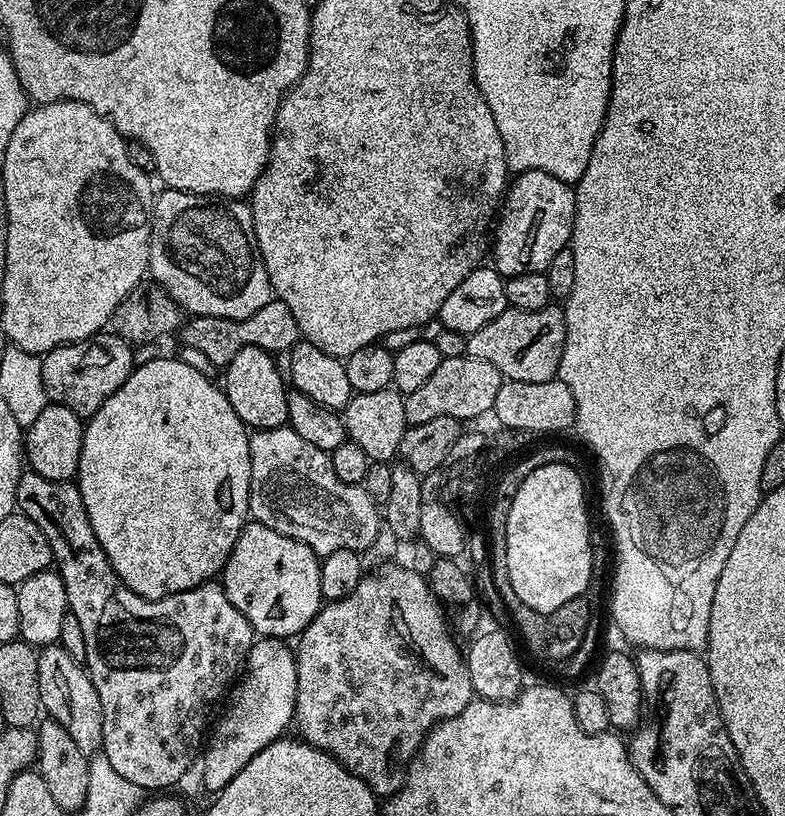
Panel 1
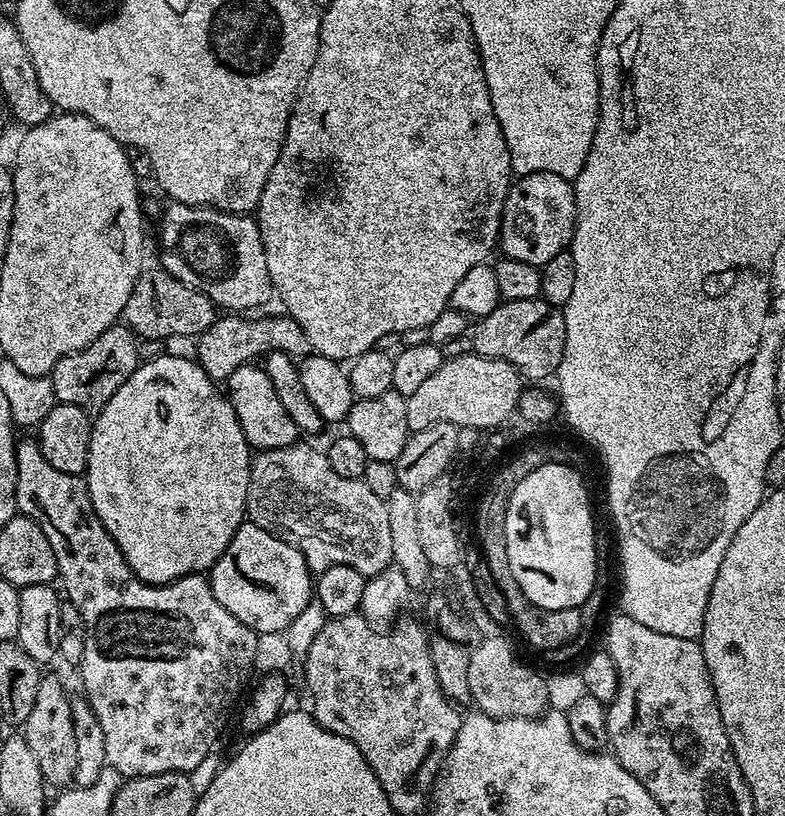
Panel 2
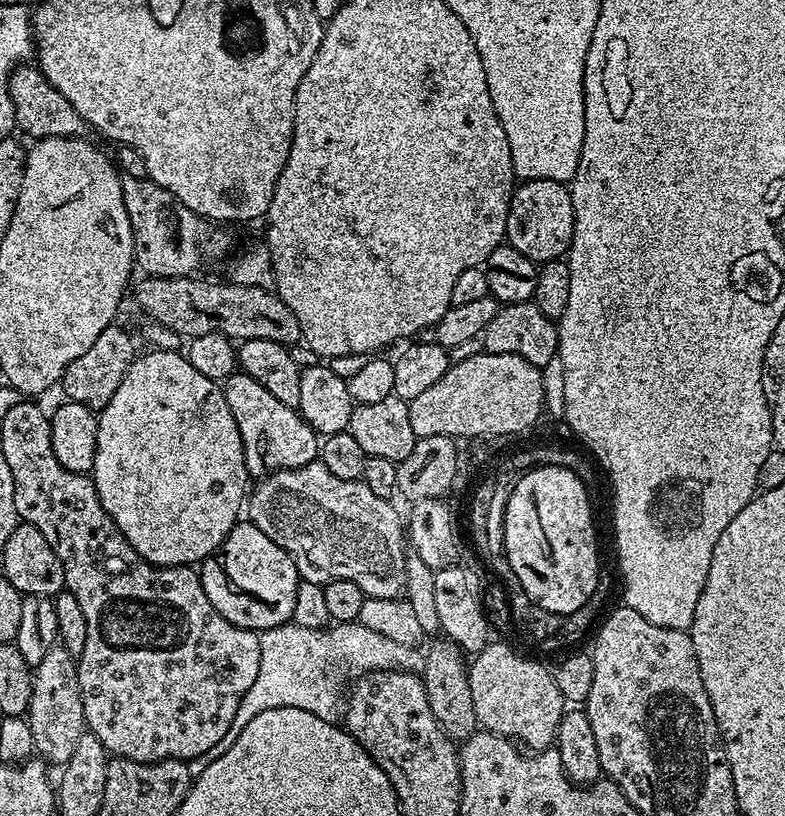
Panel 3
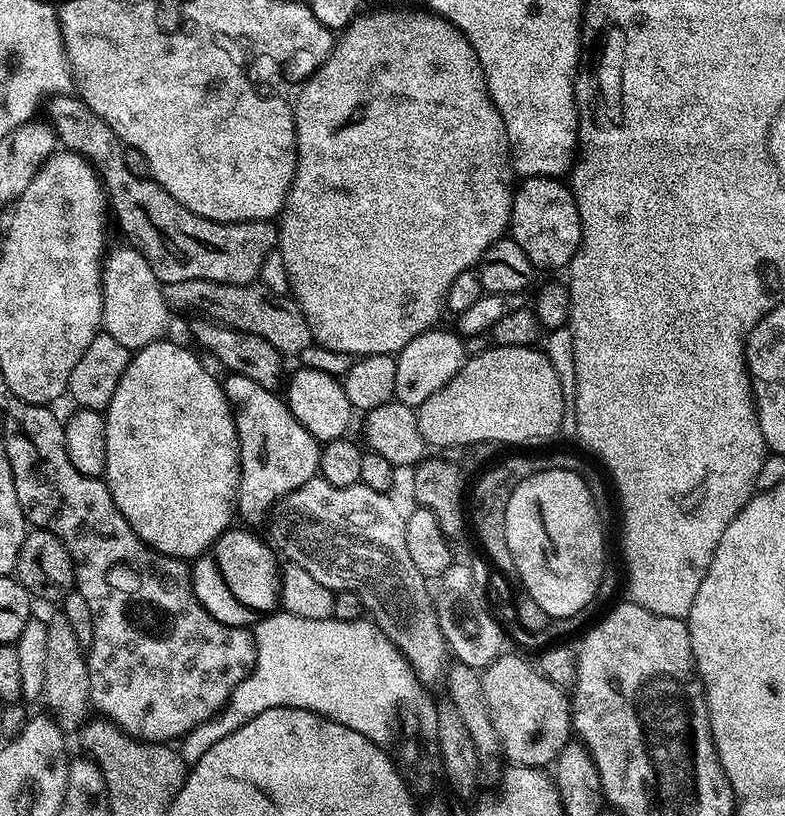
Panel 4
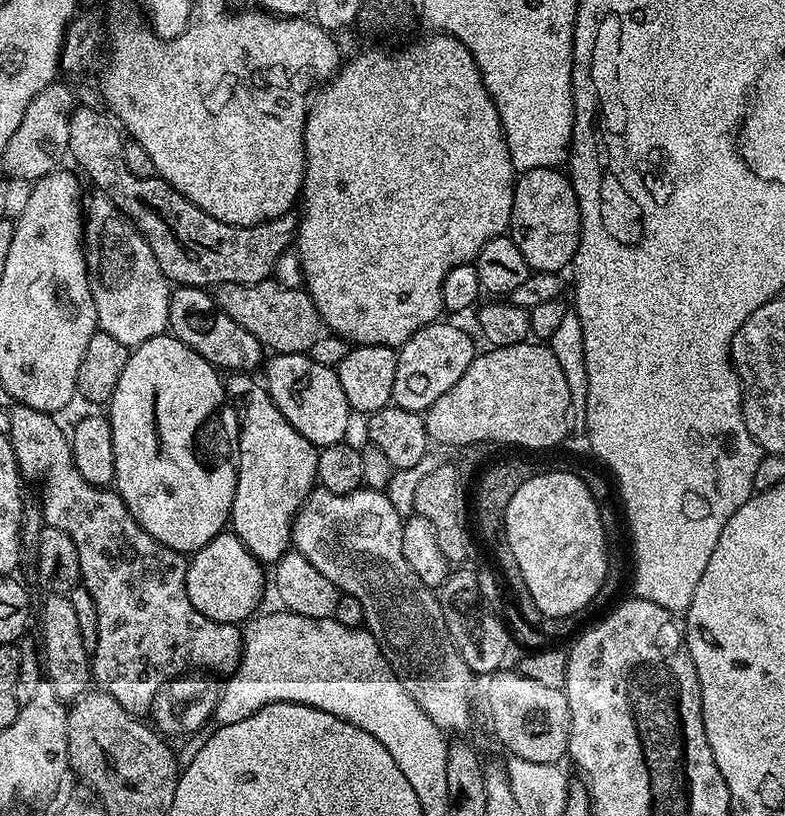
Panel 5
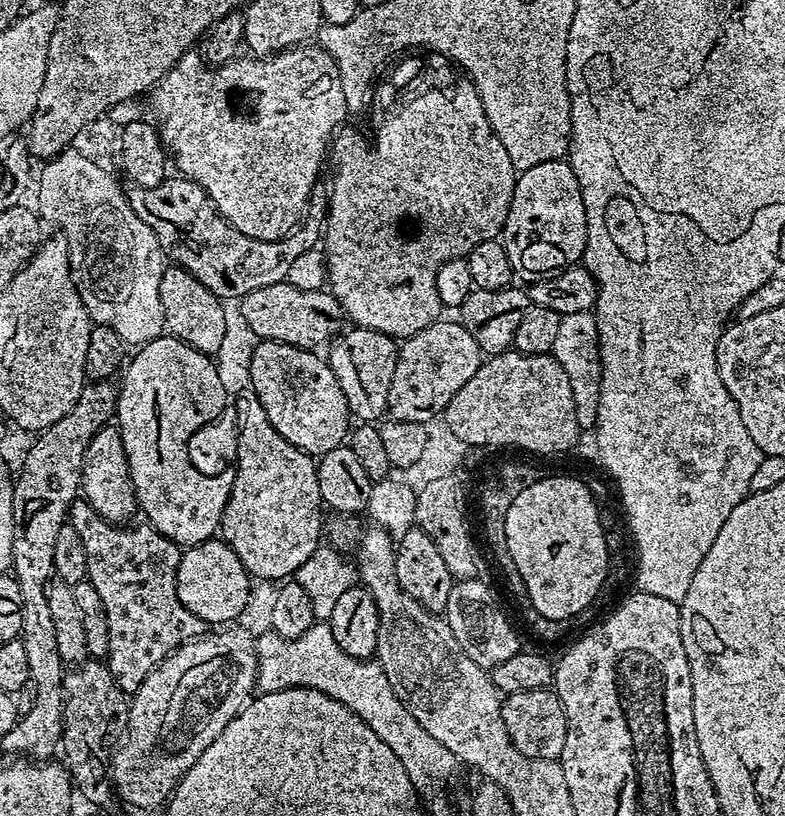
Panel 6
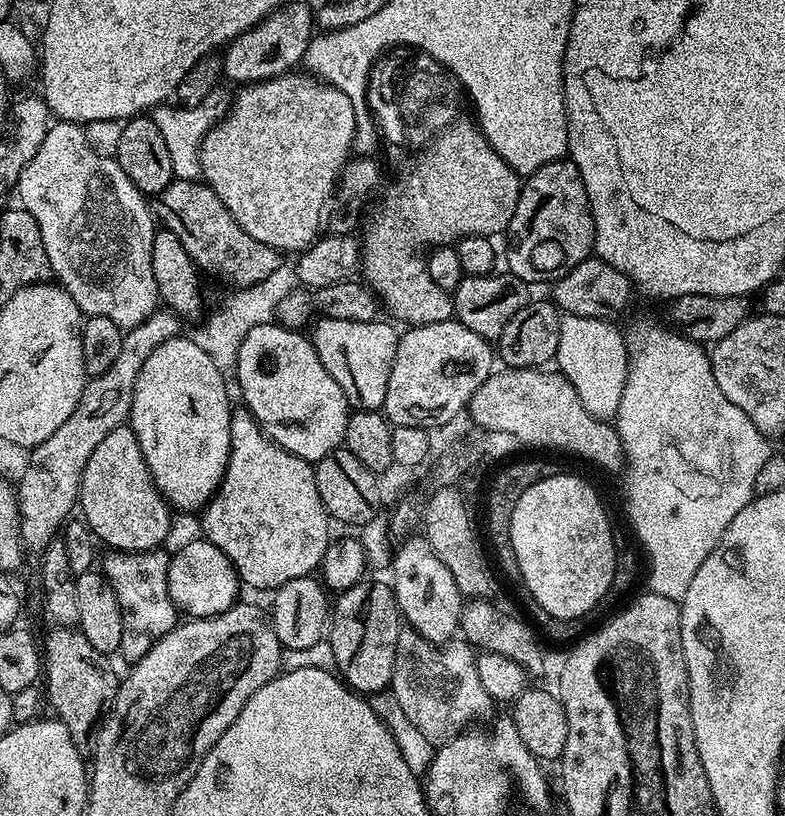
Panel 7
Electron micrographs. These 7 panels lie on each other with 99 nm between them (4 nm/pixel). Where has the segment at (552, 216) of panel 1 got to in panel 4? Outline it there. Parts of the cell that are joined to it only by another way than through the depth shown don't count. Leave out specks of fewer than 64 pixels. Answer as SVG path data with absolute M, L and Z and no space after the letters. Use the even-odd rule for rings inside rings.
M551 176L521 179L512 198L510 238L526 250L533 269L567 269L580 248L580 215L571 187L563 179Z

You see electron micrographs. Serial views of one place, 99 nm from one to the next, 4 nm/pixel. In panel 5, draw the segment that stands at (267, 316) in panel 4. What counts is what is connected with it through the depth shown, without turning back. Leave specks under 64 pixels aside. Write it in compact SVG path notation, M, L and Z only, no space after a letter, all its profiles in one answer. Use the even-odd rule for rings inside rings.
M269 278L257 284L222 284L215 292L215 307L234 318L242 330L250 330L250 334L254 334L254 338L273 353L311 353L322 333L318 310L303 287L287 288Z

